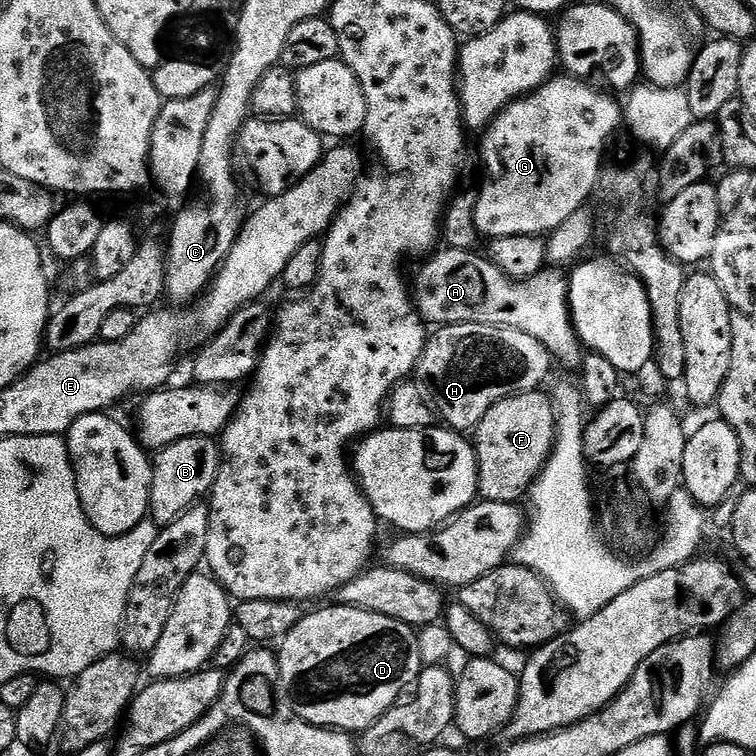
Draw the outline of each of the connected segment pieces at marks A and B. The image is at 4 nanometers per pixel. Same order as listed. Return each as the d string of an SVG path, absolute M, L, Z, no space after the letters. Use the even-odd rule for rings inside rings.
M445 247L437 251L431 258L425 259L416 276L414 284L414 303L420 315L429 325L446 324L489 324L499 328L522 330L522 334L530 334L530 338L538 338L542 346L552 355L557 365L565 364L568 368L579 369L586 355L580 339L576 336L576 327L572 324L572 311L568 309L567 275L560 270L545 270L525 280L510 278L498 265L493 264L487 255L479 256L476 250Z
M211 436L182 438L155 453L148 511L157 526L174 522L186 509L201 503L211 493L220 473L221 459L221 445Z

